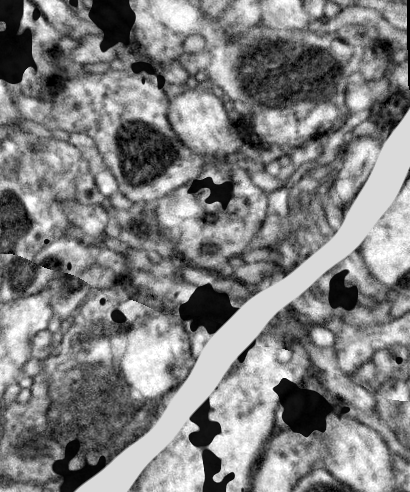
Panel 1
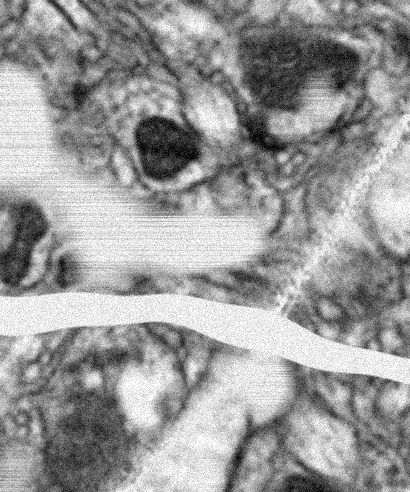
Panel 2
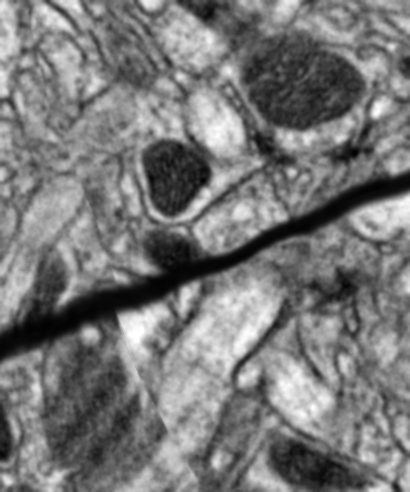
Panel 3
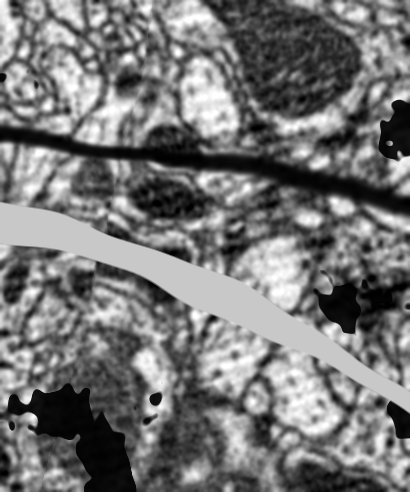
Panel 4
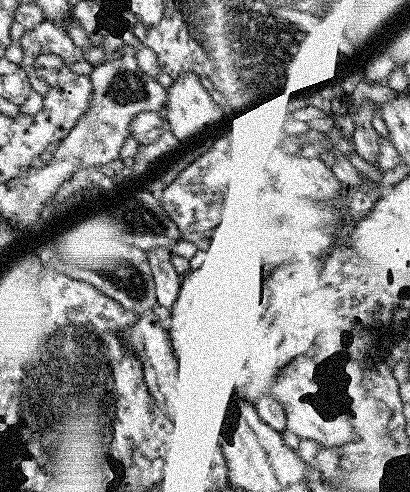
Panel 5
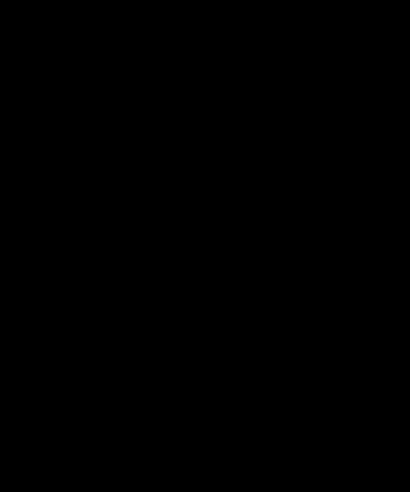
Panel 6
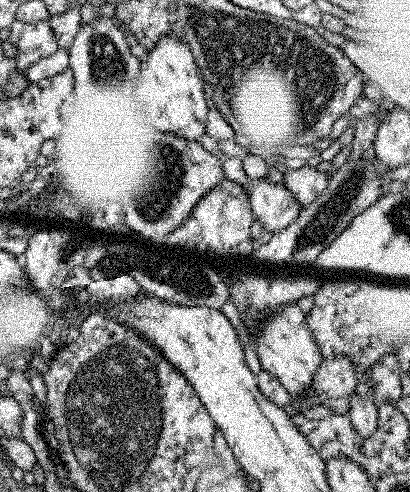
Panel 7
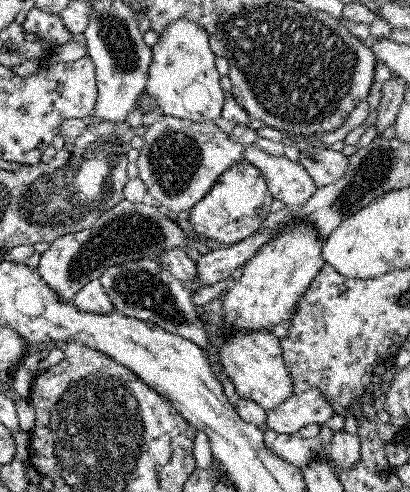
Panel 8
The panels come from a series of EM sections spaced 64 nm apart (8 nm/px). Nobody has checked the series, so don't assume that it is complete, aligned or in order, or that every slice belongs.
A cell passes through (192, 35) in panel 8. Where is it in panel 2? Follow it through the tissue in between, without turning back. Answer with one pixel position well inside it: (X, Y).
(209, 111)

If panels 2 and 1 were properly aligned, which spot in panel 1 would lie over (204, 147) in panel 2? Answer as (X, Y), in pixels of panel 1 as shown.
(188, 149)

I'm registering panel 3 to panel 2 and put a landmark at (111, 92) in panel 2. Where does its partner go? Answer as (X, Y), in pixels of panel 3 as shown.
(117, 106)

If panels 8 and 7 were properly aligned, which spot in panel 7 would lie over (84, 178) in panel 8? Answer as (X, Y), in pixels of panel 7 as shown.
(64, 202)

